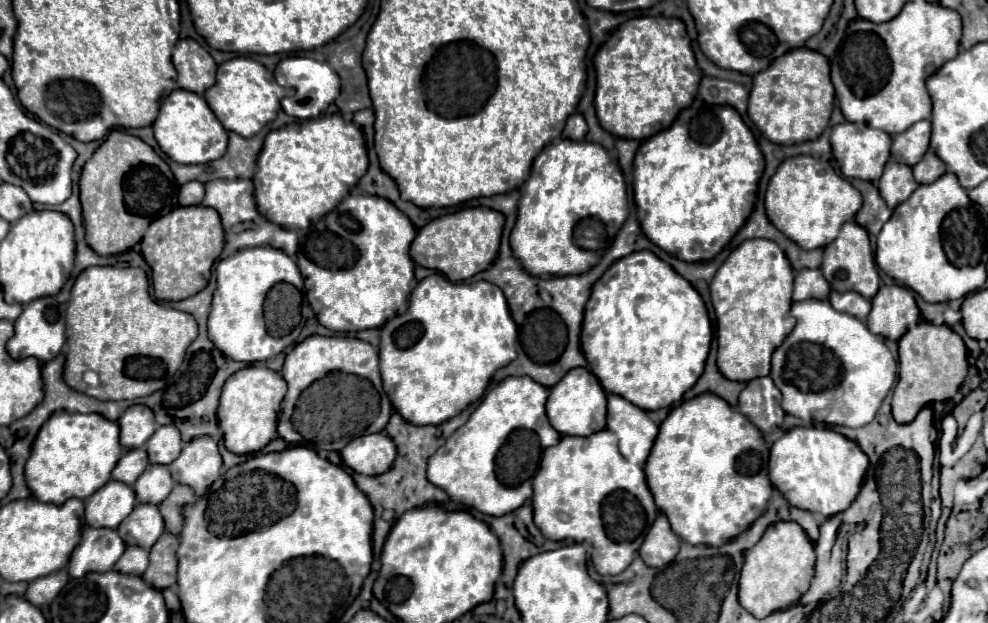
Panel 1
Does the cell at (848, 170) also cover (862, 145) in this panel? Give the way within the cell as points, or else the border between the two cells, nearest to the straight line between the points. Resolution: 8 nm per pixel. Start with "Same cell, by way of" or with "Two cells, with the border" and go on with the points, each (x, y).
Same cell, by way of (848, 156)

